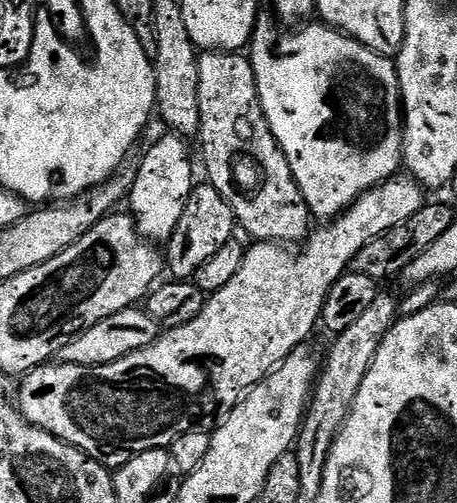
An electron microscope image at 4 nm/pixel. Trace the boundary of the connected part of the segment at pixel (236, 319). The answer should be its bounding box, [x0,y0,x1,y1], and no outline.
[19,174,427,468]

